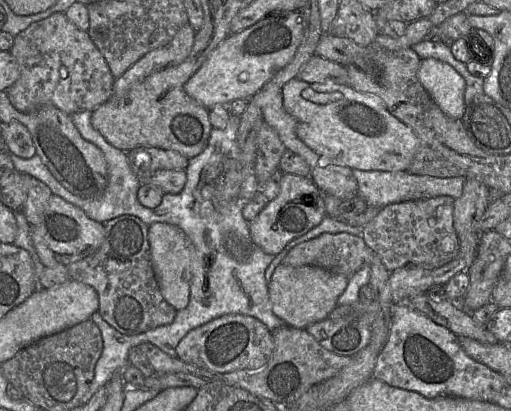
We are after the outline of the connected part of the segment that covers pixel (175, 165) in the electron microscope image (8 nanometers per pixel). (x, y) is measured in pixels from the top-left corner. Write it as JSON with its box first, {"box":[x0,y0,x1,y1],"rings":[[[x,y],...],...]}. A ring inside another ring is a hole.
{"box":[128,147,189,179],"rings":[[[137,147],[128,153],[129,165],[140,179],[148,179],[158,170],[185,170],[189,159],[173,150]]]}

